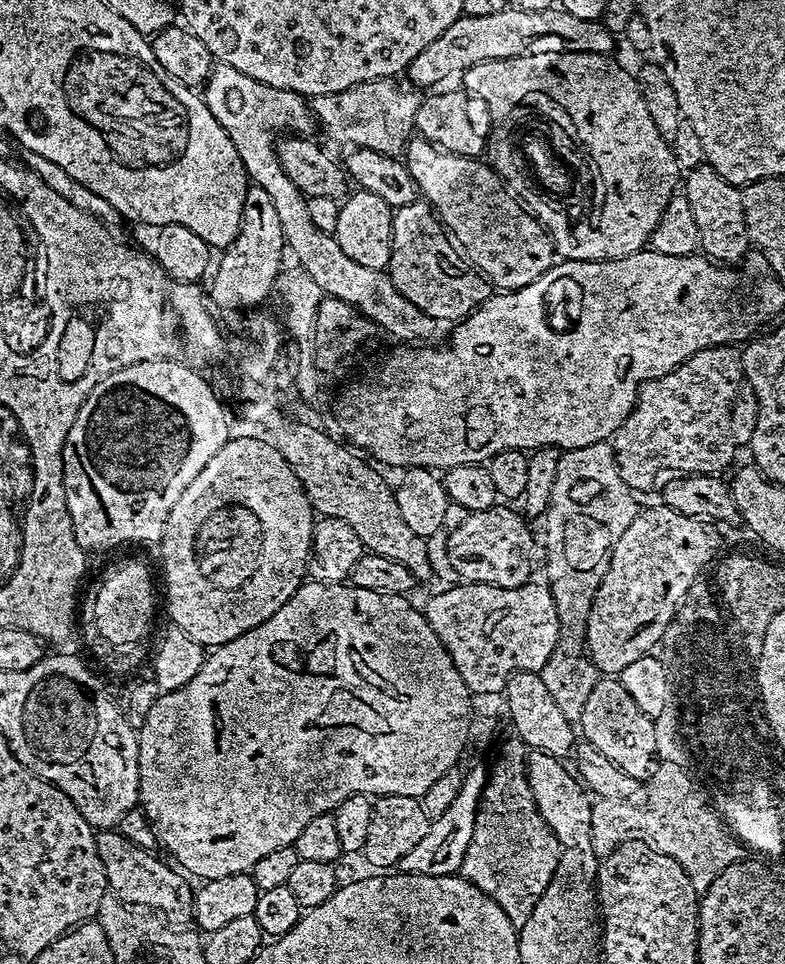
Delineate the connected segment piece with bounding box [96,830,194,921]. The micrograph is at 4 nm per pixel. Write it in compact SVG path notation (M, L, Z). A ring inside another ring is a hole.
M119 830L97 831L96 845L102 858L102 866L106 870L111 895L118 897L125 904L139 906L165 917L173 916L168 917L173 921L193 919L194 888L193 885L187 884L189 881L183 871L177 870L167 859L159 860L155 851L135 845Z

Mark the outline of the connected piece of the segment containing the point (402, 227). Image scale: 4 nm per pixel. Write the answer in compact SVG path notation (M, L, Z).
M420 198L392 213L392 249L386 271L394 286L398 286L418 310L430 314L438 322L463 320L490 295L489 281L464 259L439 216Z

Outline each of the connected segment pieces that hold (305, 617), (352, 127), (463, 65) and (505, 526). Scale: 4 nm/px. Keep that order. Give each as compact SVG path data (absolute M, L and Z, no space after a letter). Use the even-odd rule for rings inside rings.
M308 580L301 584L299 590L288 599L286 606L281 606L278 610L274 610L274 614L270 614L270 618L266 618L266 622L254 626L254 630L246 630L246 634L242 634L230 642L221 644L218 648L211 649L207 653L204 665L198 670L198 674L194 674L194 678L190 678L190 682L186 682L186 686L182 686L173 692L163 693L158 698L158 702L154 702L150 714L146 714L146 722L138 730L138 739L140 741L139 807L143 809L147 820L155 829L162 846L164 844L168 850L169 854L167 853L167 855L189 877L197 876L197 881L203 882L205 880L213 880L214 878L226 878L239 872L248 872L254 866L254 862L258 862L258 858L263 858L265 854L271 854L272 851L278 850L287 844L295 845L298 834L302 834L302 830L306 826L306 822L310 822L310 818L318 818L318 814L332 812L346 798L350 798L359 792L363 792L373 798L378 796L415 796L417 798L423 798L426 790L430 790L430 786L434 786L434 782L438 782L438 778L442 778L442 774L451 772L457 767L456 759L459 758L460 751L467 744L470 744L468 731L470 730L471 700L473 694L468 692L466 683L462 682L461 675L458 674L454 662L451 661L450 654L443 648L443 644L437 634L431 629L423 611L419 607L415 608L408 599L409 597L407 595L399 596L398 594L386 594L378 590L355 588L350 582L323 584L317 580Z
M392 78L367 80L346 90L338 90L338 94L311 97L310 107L315 123L319 127L321 124L325 134L340 144L378 150L387 156L403 153L413 135L422 96L419 91L396 83L400 82Z
M509 6L498 14L488 16L459 16L430 46L426 46L408 63L407 83L416 90L432 90L447 76L463 74L474 64L487 64L489 60L526 58L530 54L596 54L608 56L617 37L604 25L603 19L587 20L553 6L546 10L522 10Z
M497 506L469 512L453 532L447 533L450 562L454 570L458 570L461 581L510 588L530 580L528 555L532 552L532 536L528 533L529 521L512 508L515 507Z

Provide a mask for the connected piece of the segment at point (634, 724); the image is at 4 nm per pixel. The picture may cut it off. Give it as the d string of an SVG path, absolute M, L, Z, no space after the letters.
M597 679L594 690L590 690L590 698L586 698L586 706L580 715L578 728L583 739L602 750L602 754L606 754L606 758L610 758L614 766L626 770L626 774L642 782L649 779L658 760L656 726L653 717L644 714L634 702L634 698L626 694L619 679Z

